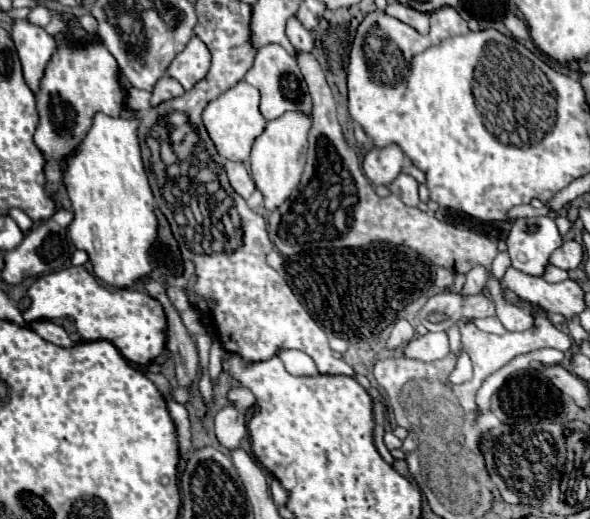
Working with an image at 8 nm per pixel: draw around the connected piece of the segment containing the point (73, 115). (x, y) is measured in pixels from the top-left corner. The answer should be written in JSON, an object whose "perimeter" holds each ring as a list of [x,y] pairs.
{"perimeter":[[[100,42],[78,44],[76,48],[58,48],[50,58],[40,90],[36,94],[40,124],[34,134],[34,142],[48,158],[46,190],[50,196],[54,196],[58,188],[62,188],[62,158],[66,158],[66,154],[70,154],[70,150],[78,146],[78,138],[86,134],[86,126],[90,126],[90,114],[94,114],[94,110],[102,110],[104,114],[120,116],[124,90],[116,74],[118,64]]]}

